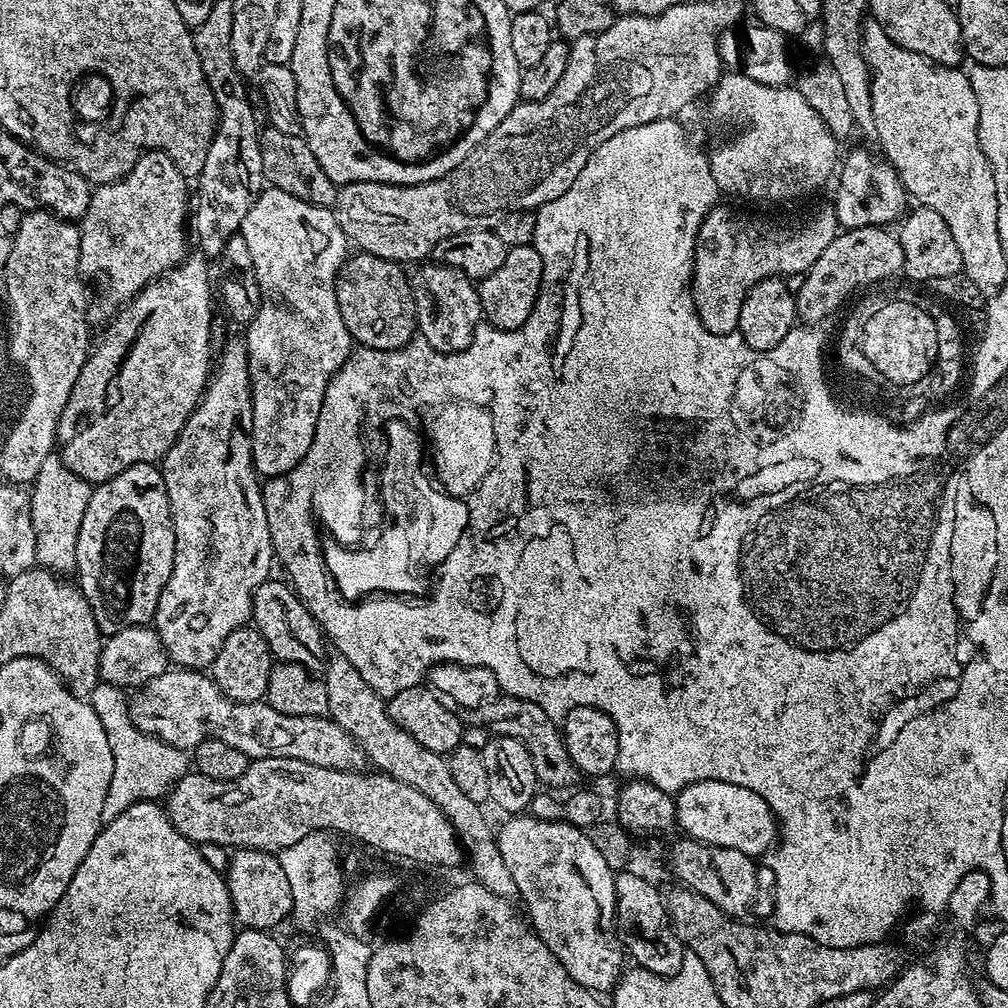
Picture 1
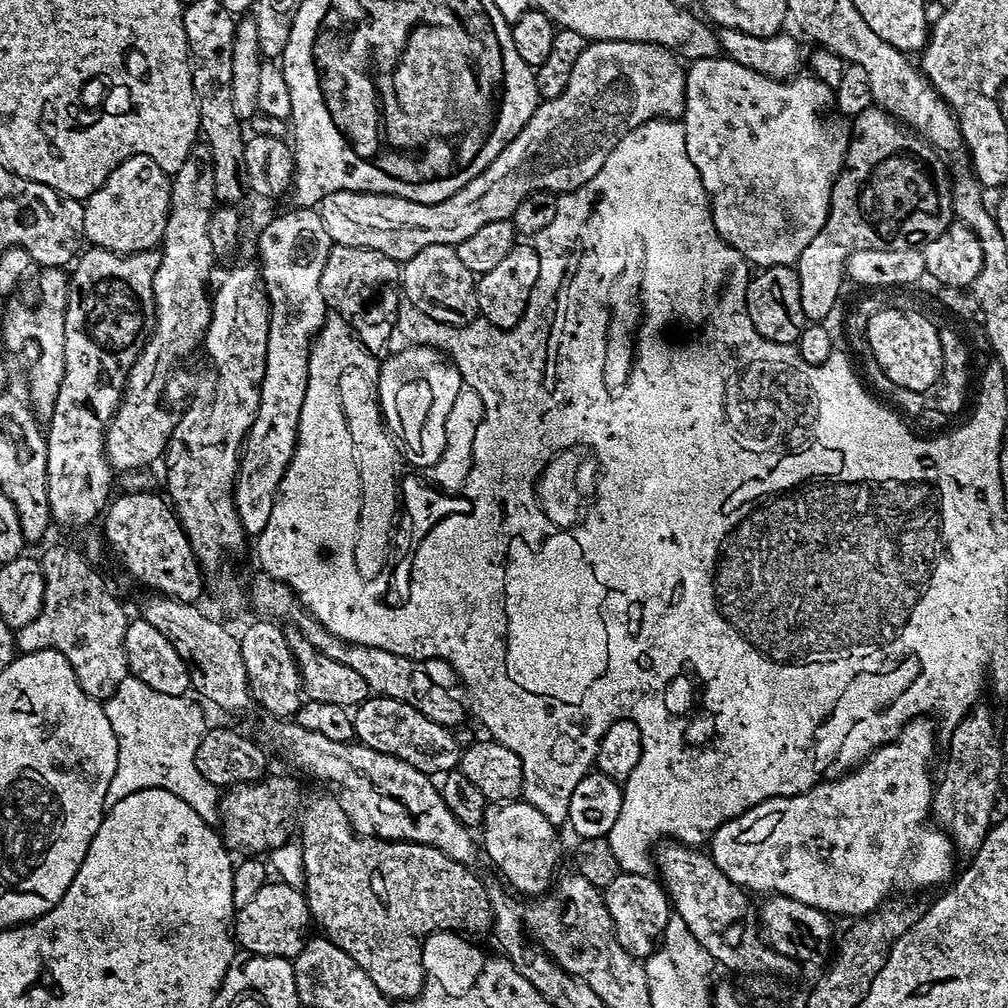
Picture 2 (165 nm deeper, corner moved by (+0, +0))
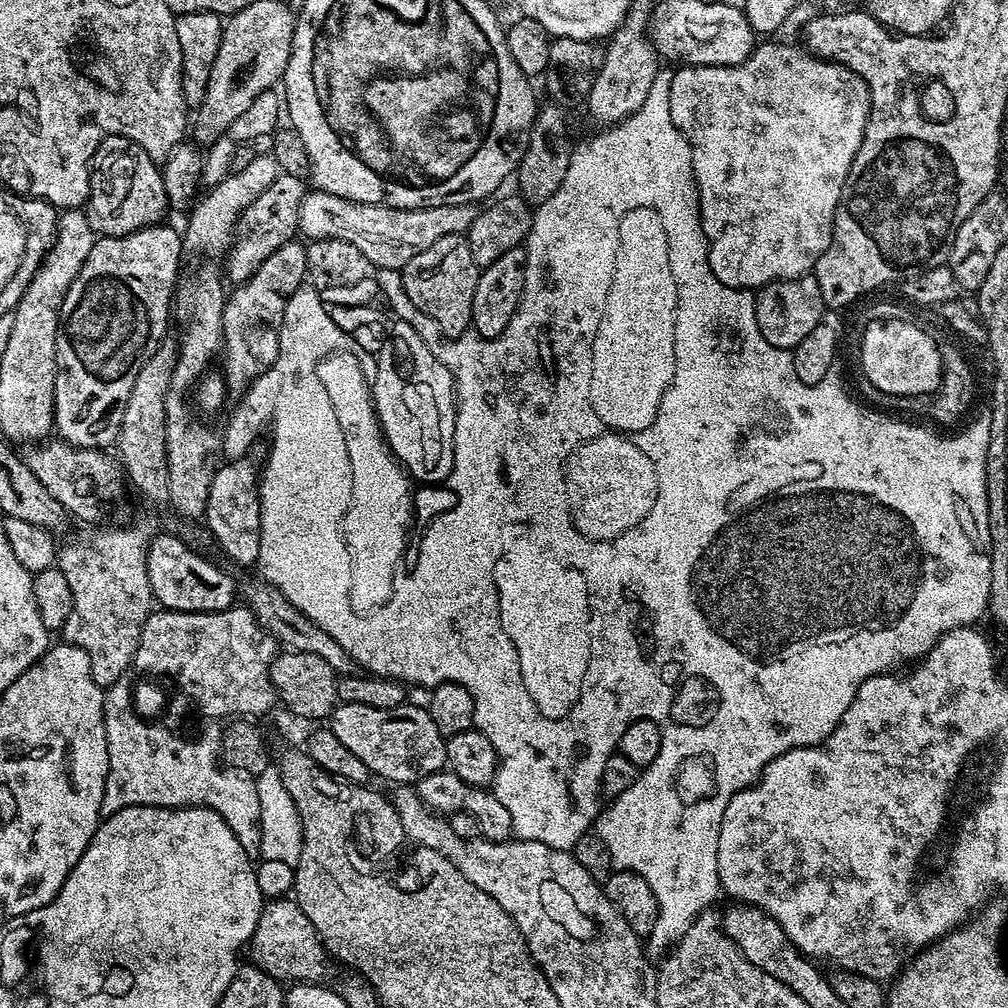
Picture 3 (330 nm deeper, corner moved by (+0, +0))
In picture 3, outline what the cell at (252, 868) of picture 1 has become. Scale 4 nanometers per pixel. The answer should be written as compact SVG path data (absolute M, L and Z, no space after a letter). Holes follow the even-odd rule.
M269 899L260 912L250 941L251 963L281 982L320 982L325 978L329 953L295 899Z

